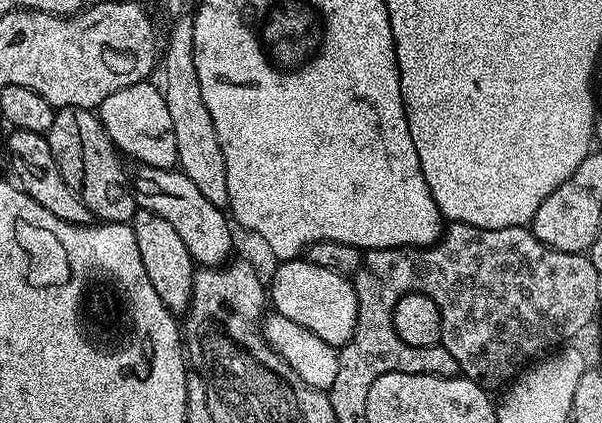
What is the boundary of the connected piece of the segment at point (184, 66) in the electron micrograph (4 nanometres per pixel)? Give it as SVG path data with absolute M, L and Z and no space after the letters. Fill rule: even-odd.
M179 16L174 19L175 28L165 40L165 49L161 54L161 89L165 104L169 107L169 116L173 119L173 136L177 136L177 166L200 190L210 203L226 207L229 200L229 184L225 184L225 156L221 144L217 144L217 128L205 108L205 99L201 96L201 84L197 80L197 64L193 64L193 24L194 17Z

